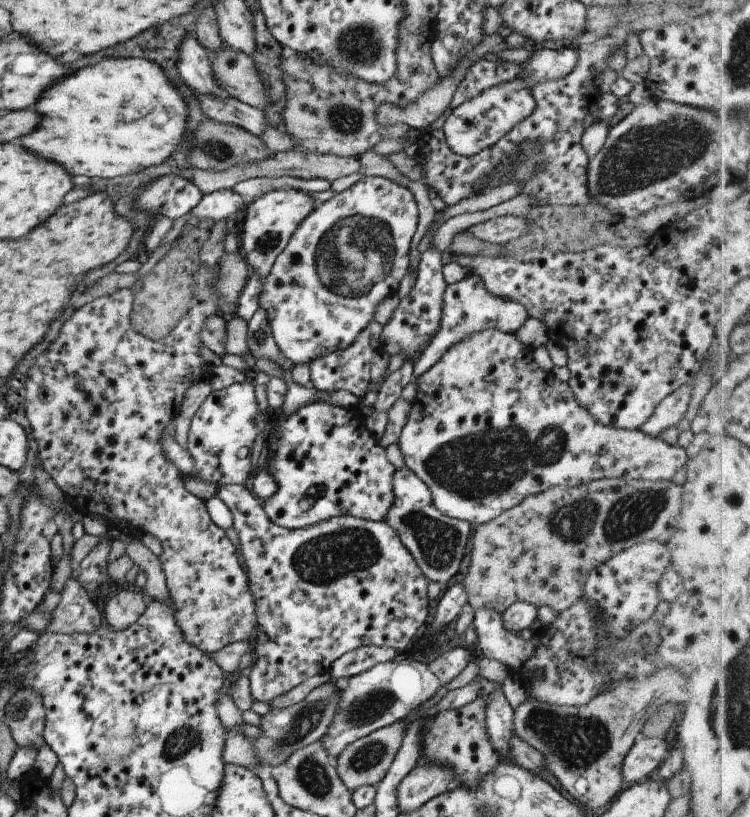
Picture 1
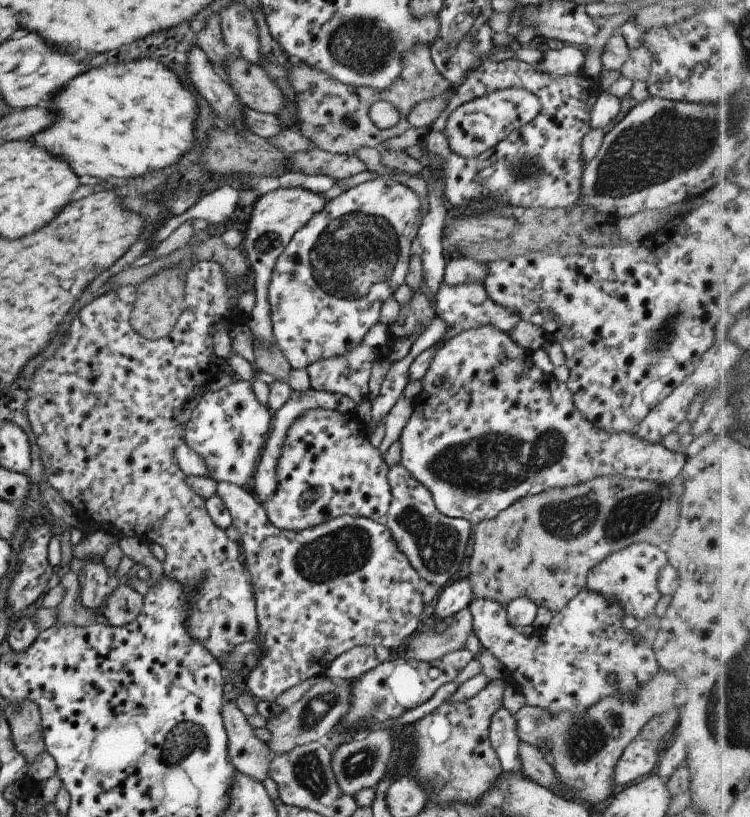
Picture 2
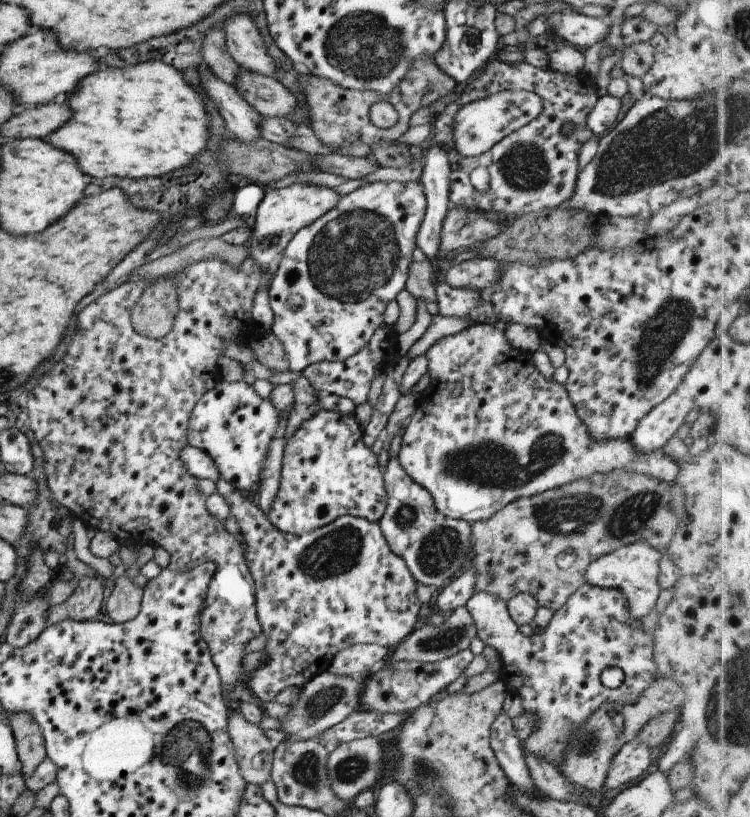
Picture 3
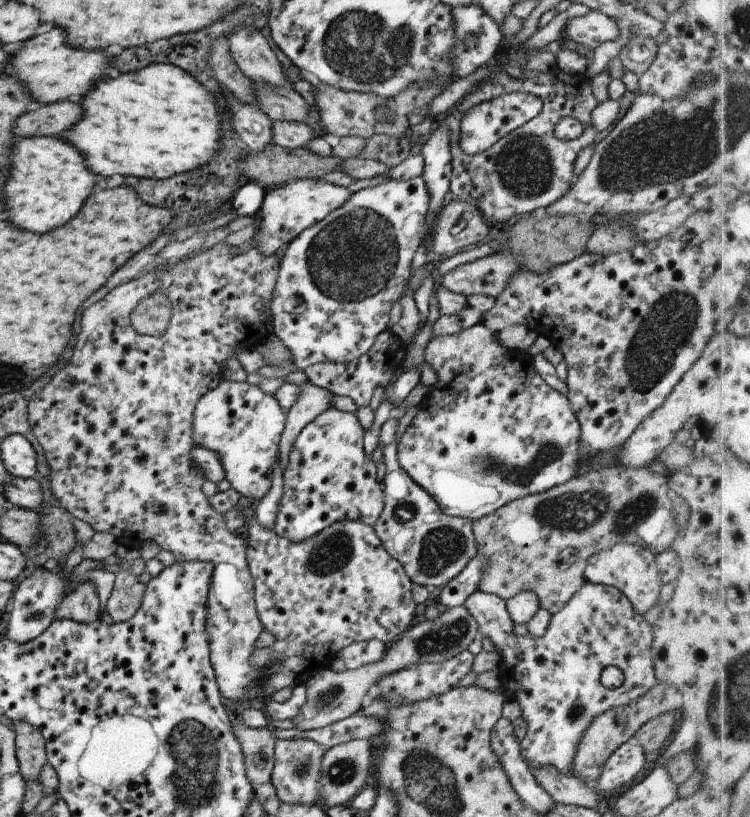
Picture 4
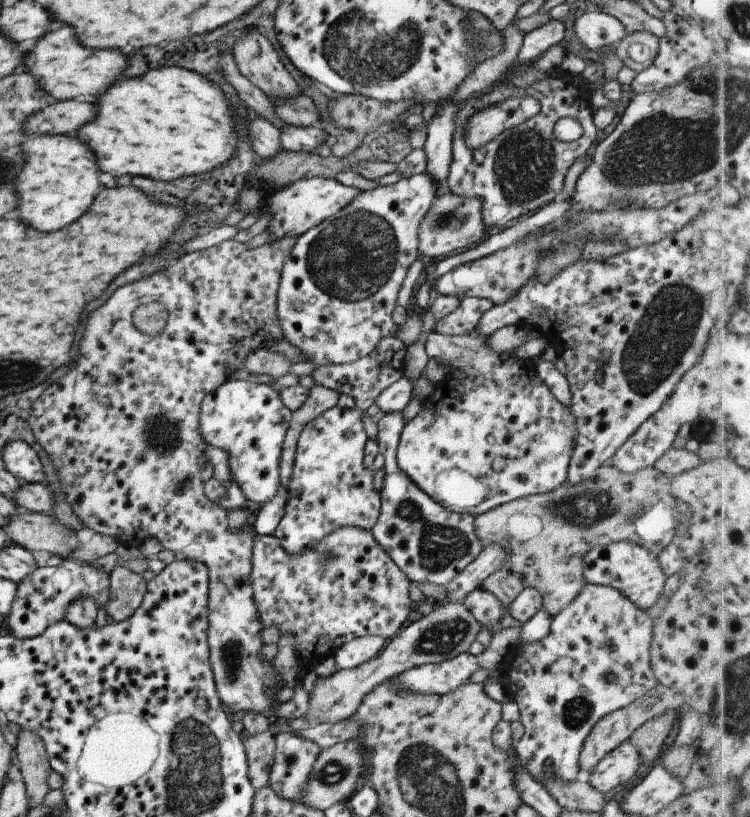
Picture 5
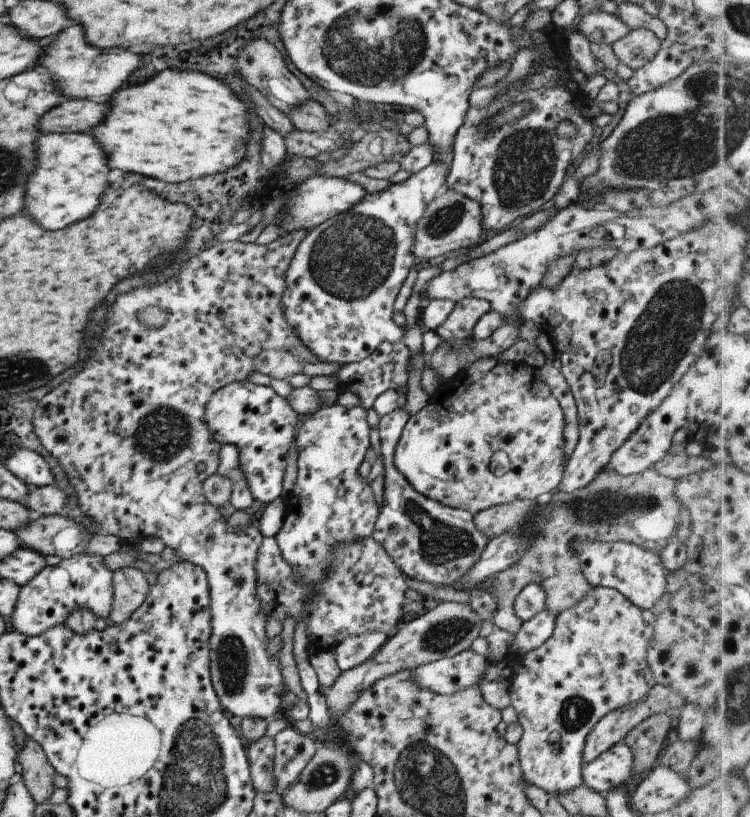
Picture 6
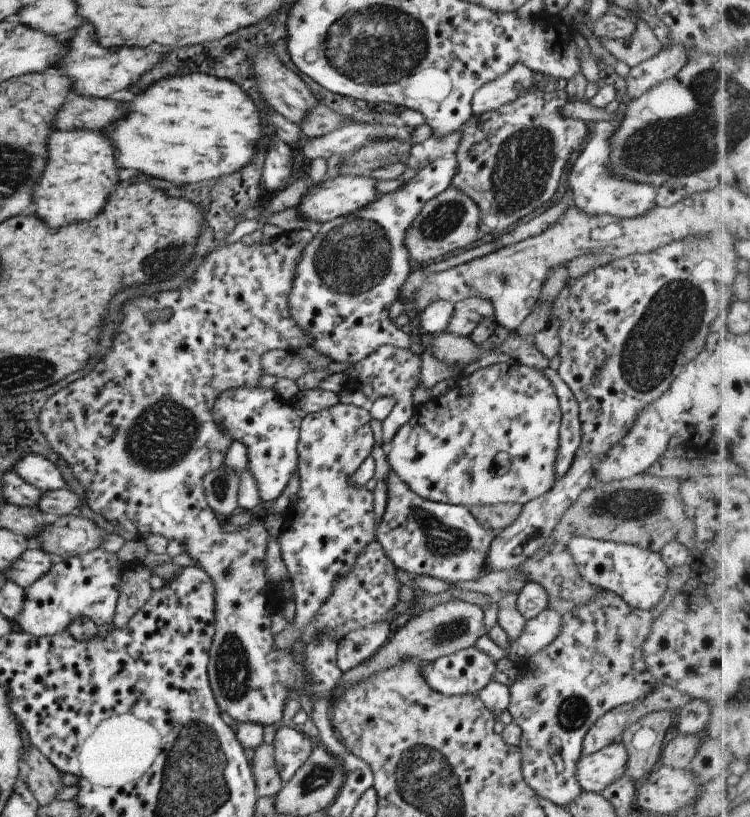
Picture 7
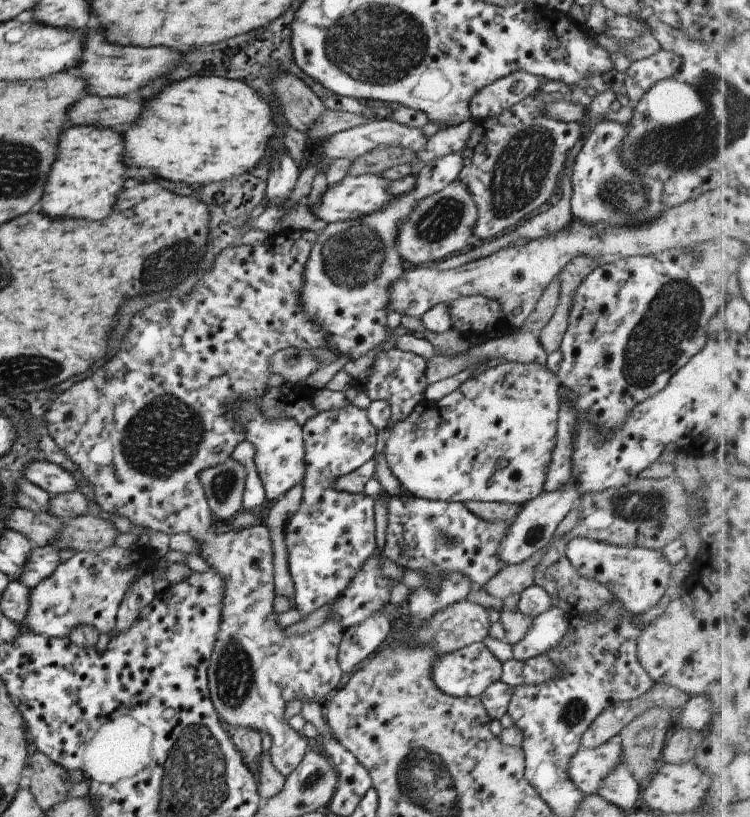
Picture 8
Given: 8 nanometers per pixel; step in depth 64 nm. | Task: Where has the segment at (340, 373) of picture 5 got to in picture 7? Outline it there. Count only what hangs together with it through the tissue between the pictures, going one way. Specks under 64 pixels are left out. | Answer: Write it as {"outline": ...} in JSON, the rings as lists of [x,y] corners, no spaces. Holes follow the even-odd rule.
{"outline":[[[391,345],[378,346],[371,354],[351,365],[344,372],[347,378],[355,378],[358,390],[361,391],[369,404],[379,397],[393,397],[394,405],[390,413],[381,421],[382,437],[381,450],[386,455],[393,435],[410,419],[413,414],[411,389],[419,383],[421,359],[408,348],[397,348]],[[391,470],[385,484],[385,509],[374,528],[374,538],[396,569],[404,570],[409,576],[423,574],[449,584],[476,580],[485,574],[482,566],[495,536],[492,529],[482,527],[465,505],[421,498]]]}

